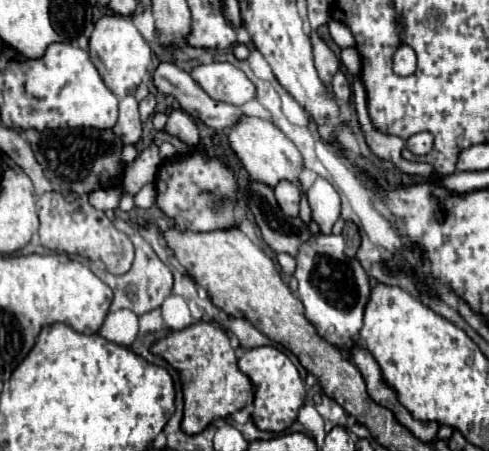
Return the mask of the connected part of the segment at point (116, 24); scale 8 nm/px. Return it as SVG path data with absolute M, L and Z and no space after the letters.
M105 15L95 23L95 29L89 39L89 55L93 65L101 73L105 85L117 97L123 97L125 93L133 93L147 75L151 63L151 49L147 41L141 37L131 17L121 17L121 15Z

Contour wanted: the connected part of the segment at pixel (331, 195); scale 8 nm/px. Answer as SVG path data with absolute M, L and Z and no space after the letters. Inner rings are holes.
M317 177L317 181L307 191L307 199L313 211L313 221L321 227L325 235L331 234L333 223L341 215L341 199L335 187L327 179Z

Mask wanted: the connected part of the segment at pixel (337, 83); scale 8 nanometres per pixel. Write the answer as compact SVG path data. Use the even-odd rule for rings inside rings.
M339 71L335 77L333 77L333 93L339 101L345 101L345 103L351 103L351 87L349 87L349 81L347 77Z

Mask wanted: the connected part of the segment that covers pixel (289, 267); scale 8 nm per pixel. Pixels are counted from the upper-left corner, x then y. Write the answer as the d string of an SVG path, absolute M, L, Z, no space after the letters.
M279 253L279 255L277 255L277 263L279 263L279 267L281 267L281 271L283 271L285 275L293 275L293 273L295 273L297 263L295 263L295 257L293 257L293 255Z

